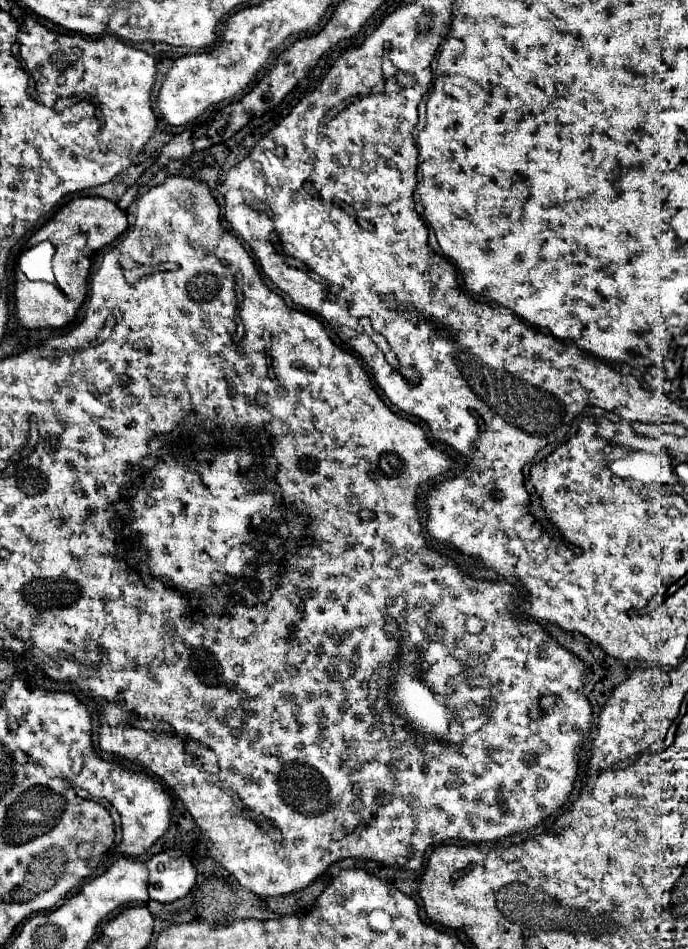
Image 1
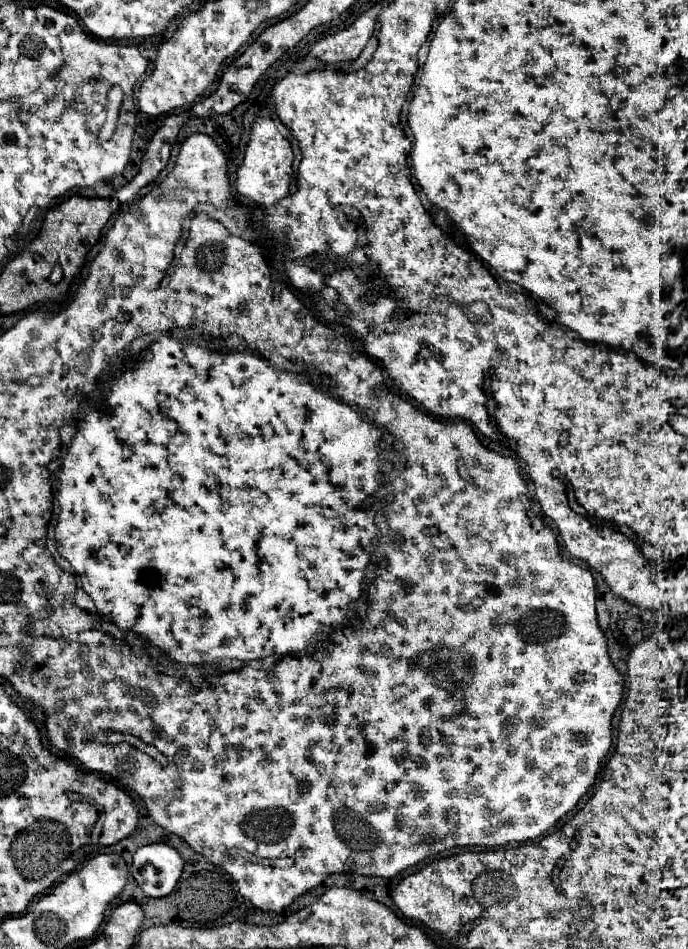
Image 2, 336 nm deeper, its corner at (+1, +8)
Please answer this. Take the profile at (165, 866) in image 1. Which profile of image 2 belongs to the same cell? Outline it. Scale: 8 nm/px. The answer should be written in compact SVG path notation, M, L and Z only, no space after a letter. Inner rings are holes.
M166 844L140 846L134 852L132 876L144 894L152 898L168 896L182 876L184 860L178 850Z

